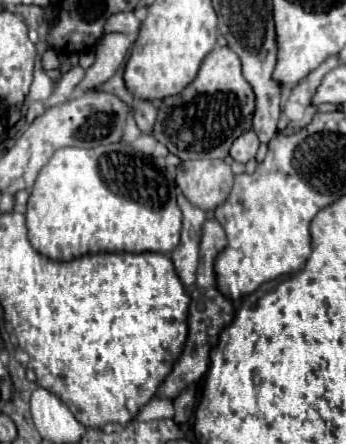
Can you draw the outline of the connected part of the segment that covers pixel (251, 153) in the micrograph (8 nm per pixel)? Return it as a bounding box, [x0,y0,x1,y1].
[230,130,260,164]

